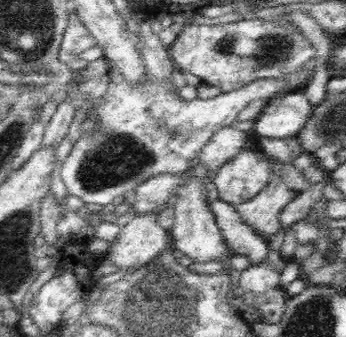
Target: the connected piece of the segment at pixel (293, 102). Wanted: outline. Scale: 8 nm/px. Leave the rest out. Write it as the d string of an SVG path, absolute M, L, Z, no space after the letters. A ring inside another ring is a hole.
M302 89L274 95L253 120L252 135L255 138L298 136L311 116L312 108Z

